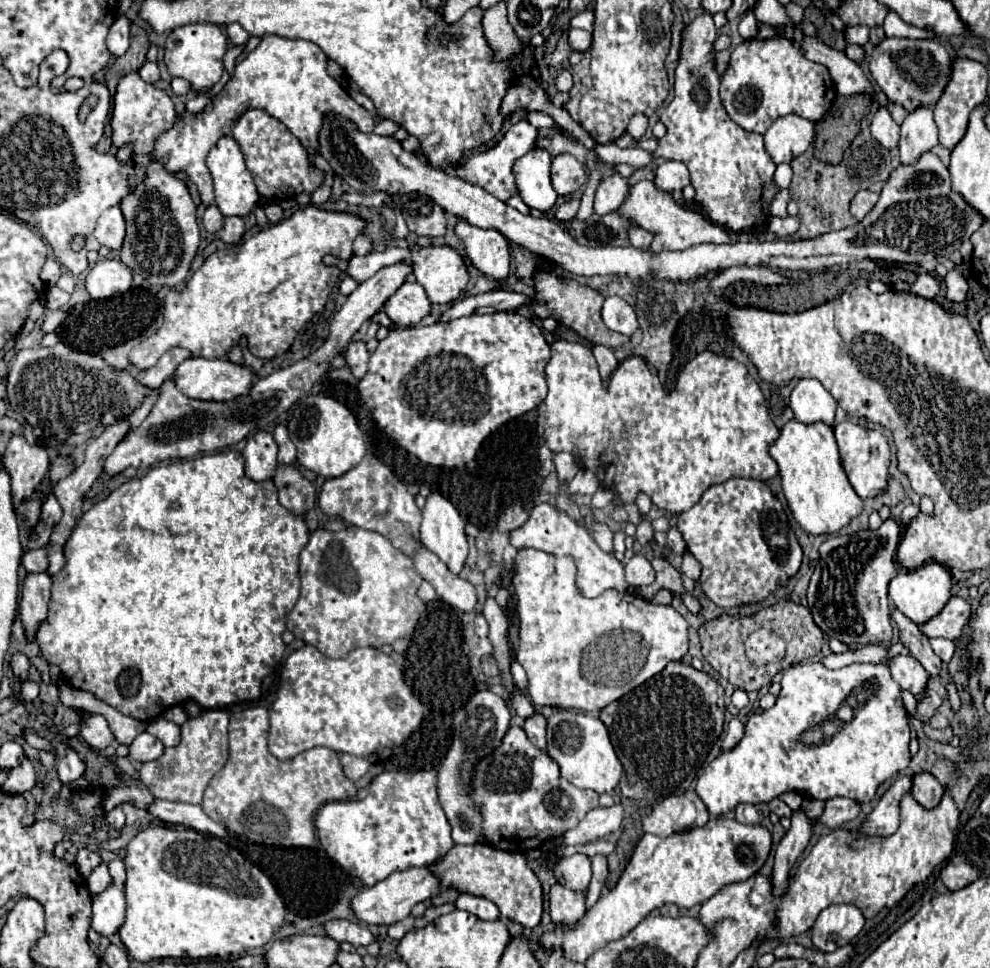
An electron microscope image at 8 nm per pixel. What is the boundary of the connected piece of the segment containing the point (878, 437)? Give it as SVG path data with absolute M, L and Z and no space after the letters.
M851 420L837 424L833 430L835 430L843 470L849 478L849 484L857 492L857 496L877 498L885 494L889 488L889 464L891 464L891 448L889 448L885 434L881 430L863 428Z

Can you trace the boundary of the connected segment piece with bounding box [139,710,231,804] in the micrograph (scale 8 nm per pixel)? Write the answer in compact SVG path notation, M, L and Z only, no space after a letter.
M203 710L199 716L189 718L181 726L179 746L165 748L165 754L153 762L145 762L139 770L139 780L153 792L155 798L201 804L203 792L211 778L227 762L227 728L231 712L227 710Z

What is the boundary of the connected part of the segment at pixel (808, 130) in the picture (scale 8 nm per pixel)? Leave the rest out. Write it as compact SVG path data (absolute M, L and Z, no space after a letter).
M789 114L777 118L771 128L765 132L765 150L775 164L791 162L795 156L803 154L807 146L813 142L815 126L813 122Z

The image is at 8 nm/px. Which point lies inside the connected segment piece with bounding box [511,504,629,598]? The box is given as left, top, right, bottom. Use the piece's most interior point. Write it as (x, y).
(547, 529)

